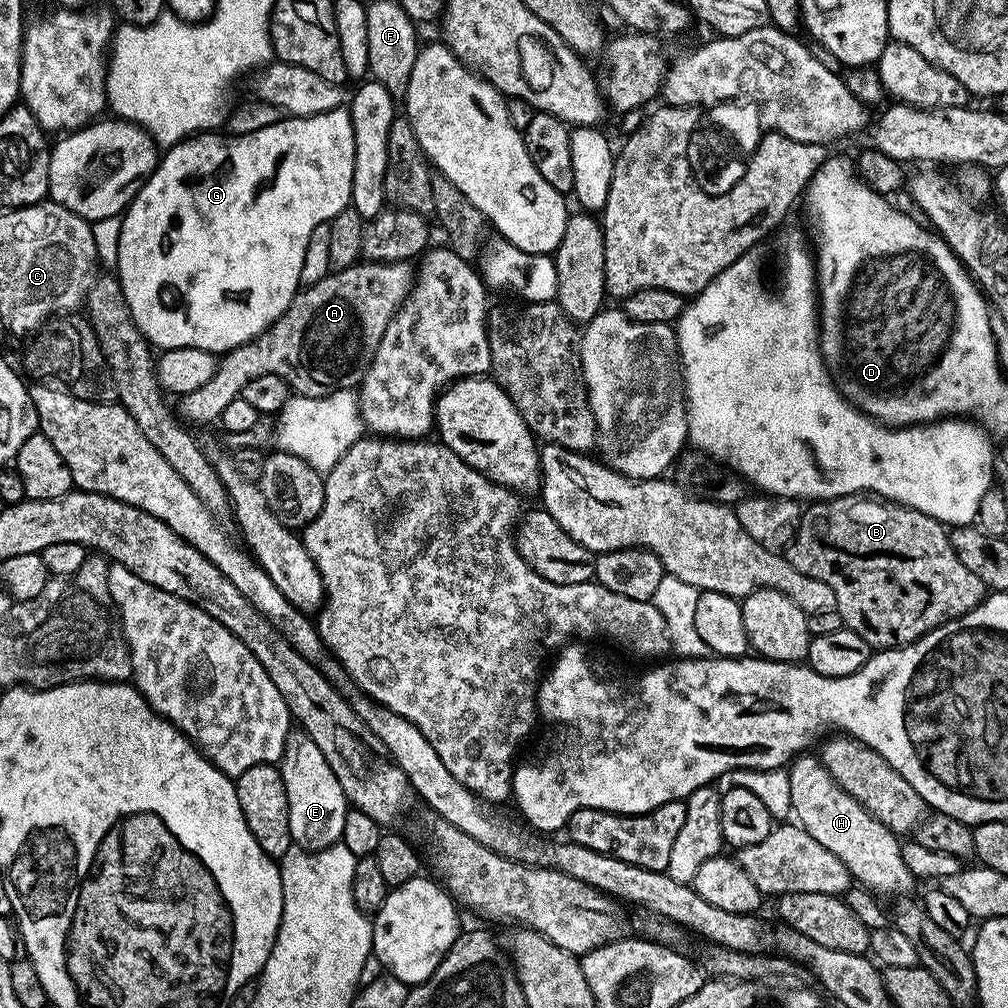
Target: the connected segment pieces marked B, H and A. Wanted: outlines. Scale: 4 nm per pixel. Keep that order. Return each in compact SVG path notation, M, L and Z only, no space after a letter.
M840 496L836 500L809 503L803 509L800 525L794 534L792 543L786 549L786 555L789 562L794 566L794 570L802 570L802 574L810 574L810 578L818 578L822 582L826 582L826 586L830 586L830 590L834 590L835 609L842 618L844 627L849 628L854 634L858 634L876 650L903 648L906 644L912 644L918 638L925 636L930 630L934 630L951 620L957 620L960 616L965 616L967 612L977 608L986 595L982 578L978 578L978 574L974 574L974 570L968 570L965 563L962 562L962 558L958 558L950 539L949 529L940 521L934 519L933 516L927 516L918 510L906 507L904 504L898 504L895 500Z
M800 754L787 765L788 772L788 800L792 803L792 812L795 823L819 842L846 866L853 881L859 887L867 888L877 897L896 896L908 898L918 887L916 877L910 874L906 862L902 859L900 846L901 837L890 831L878 818L874 818L861 804L842 786L830 778L830 774L820 765L819 759L812 754Z
M399 260L393 264L358 262L341 272L330 271L316 285L301 287L288 309L265 332L219 357L214 378L206 382L206 386L198 386L198 390L190 390L188 396L179 397L179 415L189 425L215 425L222 410L226 410L226 406L230 406L230 402L234 402L234 398L246 390L246 385L252 379L262 374L278 374L278 378L285 380L293 393L302 396L329 396L331 392L343 388L355 389L364 381L374 362L374 354L378 354L382 334L386 334L386 326L390 326L394 314L404 304L413 283L413 265L409 261Z

